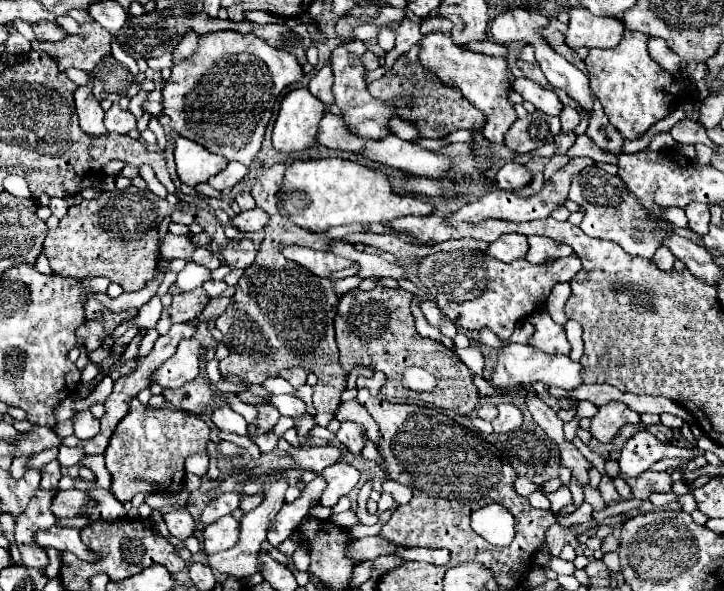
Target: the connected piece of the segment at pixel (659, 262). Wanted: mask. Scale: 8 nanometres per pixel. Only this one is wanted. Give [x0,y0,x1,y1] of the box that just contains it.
[653,246,675,272]

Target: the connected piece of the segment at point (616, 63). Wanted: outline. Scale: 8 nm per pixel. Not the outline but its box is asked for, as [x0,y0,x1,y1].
[585,28,681,140]

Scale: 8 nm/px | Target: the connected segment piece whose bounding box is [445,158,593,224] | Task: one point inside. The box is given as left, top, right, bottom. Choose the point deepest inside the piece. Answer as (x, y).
(506, 205)

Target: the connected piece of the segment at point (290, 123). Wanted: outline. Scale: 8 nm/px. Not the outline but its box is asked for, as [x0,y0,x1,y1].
[273,88,325,152]

